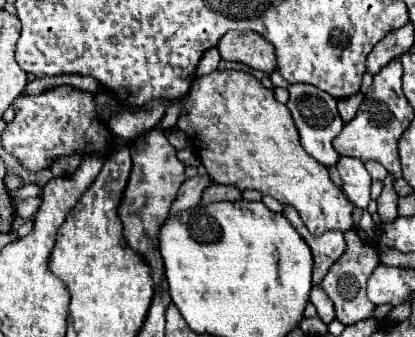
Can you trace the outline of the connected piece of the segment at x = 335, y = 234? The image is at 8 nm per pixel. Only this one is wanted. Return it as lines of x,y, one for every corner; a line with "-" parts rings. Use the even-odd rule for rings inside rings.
285,207
285,217
297,229
297,233
305,239
305,243
309,245
309,249
313,253
313,285
319,285
323,281
325,273
329,271
329,265
333,265
333,261
337,261
345,253
343,233
341,231
329,231
321,237
313,237
305,229
299,213
293,207

